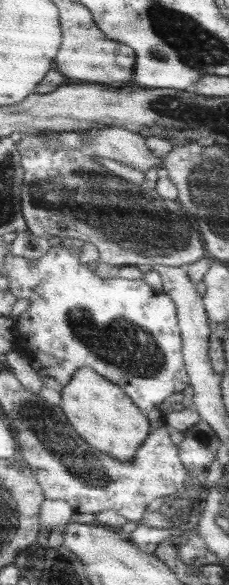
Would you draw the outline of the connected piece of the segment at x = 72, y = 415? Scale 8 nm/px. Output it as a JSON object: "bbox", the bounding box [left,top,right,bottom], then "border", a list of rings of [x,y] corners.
{"bbox":[61,367,151,463],"border":[[[79,367],[61,388],[61,409],[66,423],[91,448],[119,460],[130,463],[136,455],[139,444],[147,437],[151,428],[147,417],[125,395],[120,387],[106,381],[103,376],[87,367]]]}

